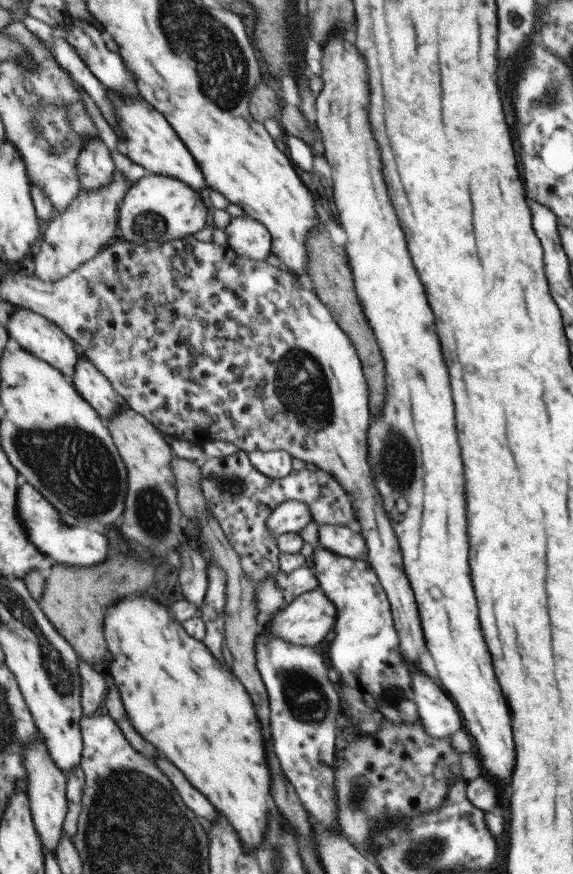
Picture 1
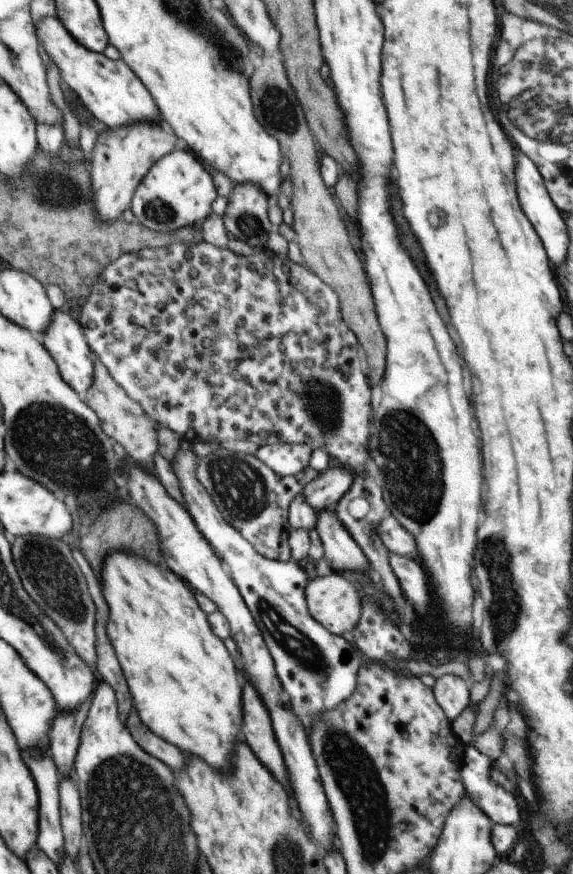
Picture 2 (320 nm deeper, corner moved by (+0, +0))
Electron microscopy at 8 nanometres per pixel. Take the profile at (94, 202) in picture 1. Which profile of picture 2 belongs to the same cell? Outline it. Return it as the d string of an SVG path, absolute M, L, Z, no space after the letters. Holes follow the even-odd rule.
M165 121L159 123L133 123L124 127L108 127L108 129L100 133L90 147L92 153L90 173L94 184L96 196L95 210L98 212L98 217L104 221L121 218L121 214L129 206L132 206L137 187L144 182L144 178L157 162L163 159L165 155L175 151L177 140L179 140L177 133Z

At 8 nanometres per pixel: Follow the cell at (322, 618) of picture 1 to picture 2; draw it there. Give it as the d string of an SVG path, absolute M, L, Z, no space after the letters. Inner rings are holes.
M331 572L327 576L315 577L309 583L307 597L312 615L333 634L347 634L360 623L363 611L363 592L348 576Z

